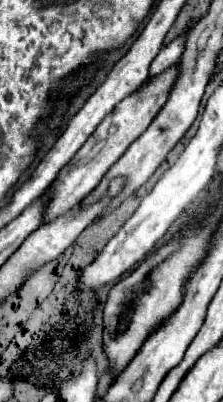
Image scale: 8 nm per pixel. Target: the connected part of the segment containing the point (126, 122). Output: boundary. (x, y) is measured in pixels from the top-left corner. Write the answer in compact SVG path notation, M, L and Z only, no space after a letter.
M176 68L172 72L166 72L148 88L148 92L140 92L140 96L128 96L124 98L94 130L94 134L86 140L86 144L74 154L74 158L60 170L58 178L52 182L52 186L46 190L48 198L44 198L44 208L42 208L42 224L48 224L66 212L70 212L76 204L82 202L84 196L88 196L104 178L108 168L126 152L126 148L148 128L152 118L158 114L162 104L166 102L168 90L172 86L172 80L176 80Z

